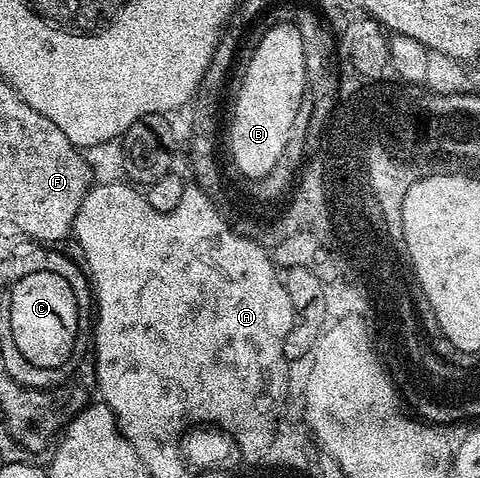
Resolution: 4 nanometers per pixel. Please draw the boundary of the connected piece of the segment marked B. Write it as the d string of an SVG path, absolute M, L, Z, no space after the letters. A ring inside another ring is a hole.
M282 22L270 27L256 45L251 46L252 58L244 69L244 82L236 93L236 102L232 105L232 126L228 129L228 149L232 152L232 161L236 169L247 179L257 179L272 171L282 151L290 139L298 107L306 98L308 75L306 53L302 47L299 29L290 22Z

